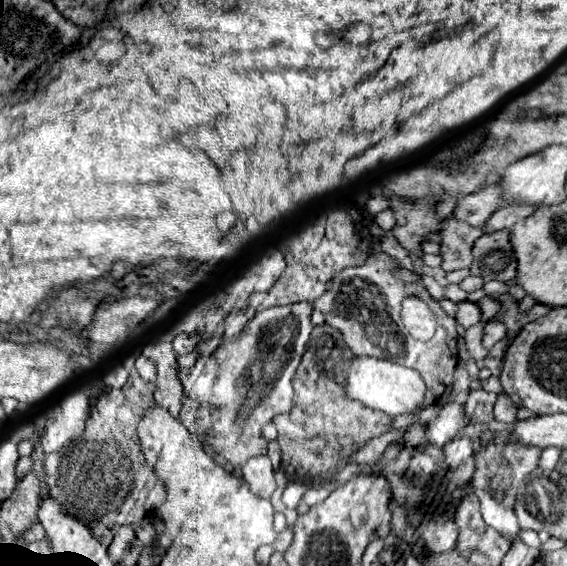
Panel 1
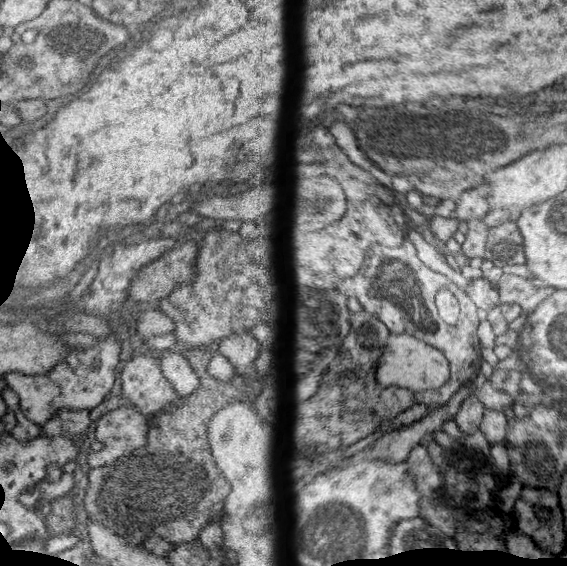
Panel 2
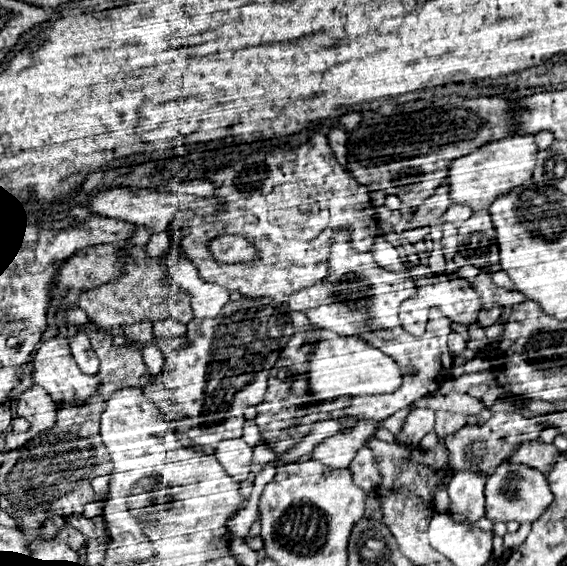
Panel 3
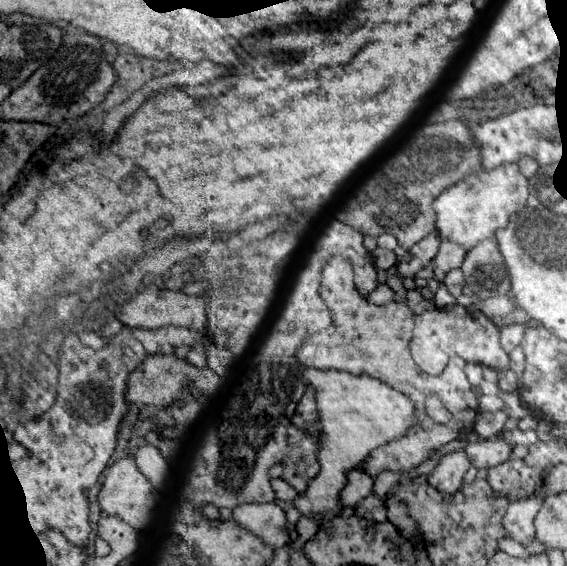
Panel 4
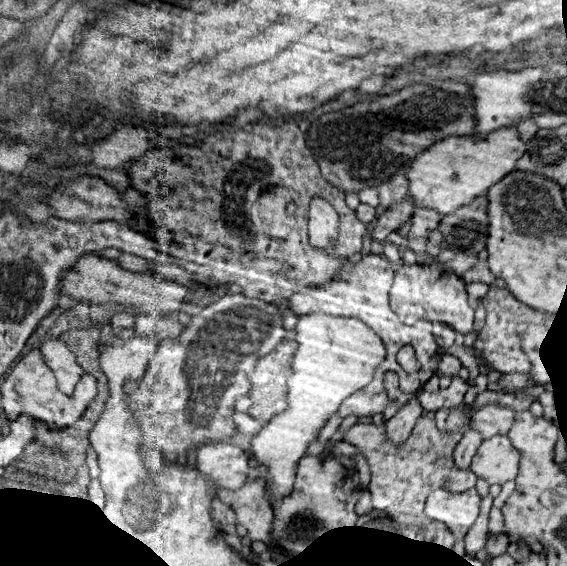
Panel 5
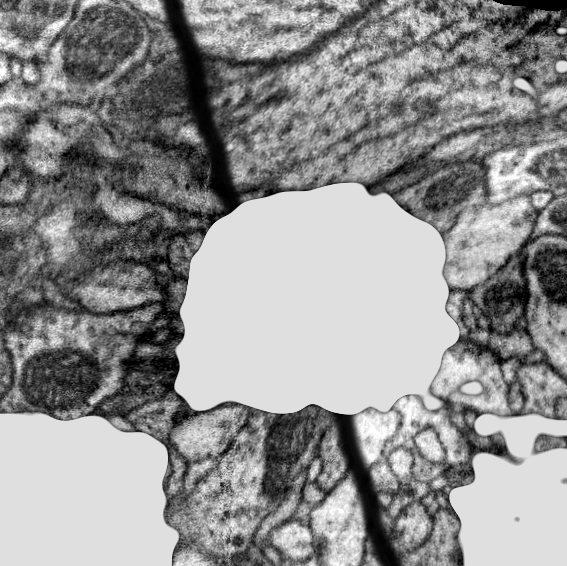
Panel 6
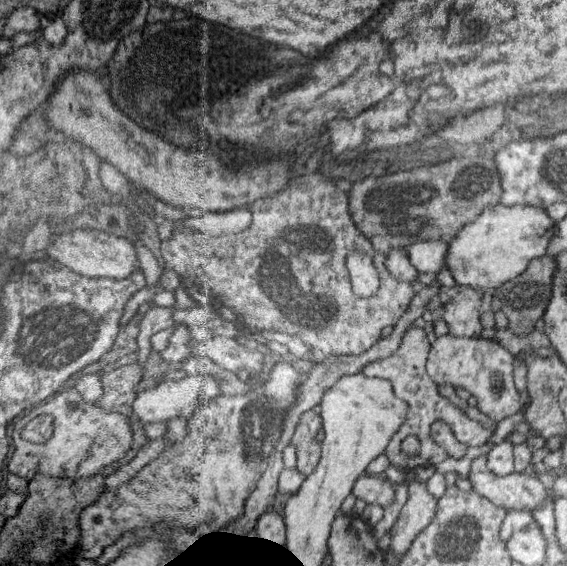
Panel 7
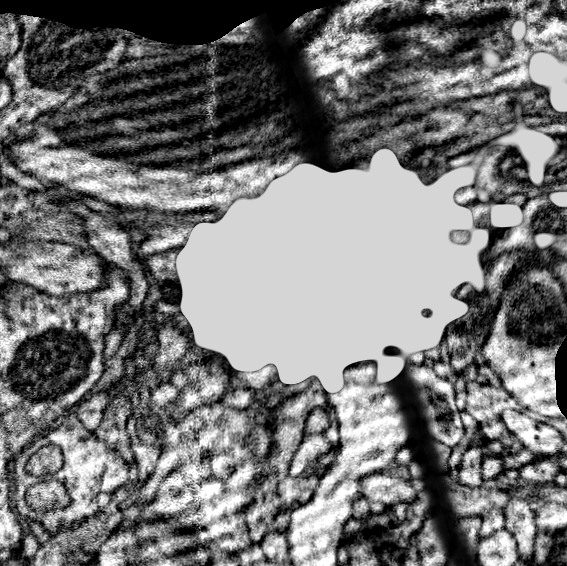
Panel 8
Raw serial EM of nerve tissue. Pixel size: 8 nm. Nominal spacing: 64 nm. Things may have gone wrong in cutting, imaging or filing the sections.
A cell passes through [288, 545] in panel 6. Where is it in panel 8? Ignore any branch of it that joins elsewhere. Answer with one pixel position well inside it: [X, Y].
[275, 547]

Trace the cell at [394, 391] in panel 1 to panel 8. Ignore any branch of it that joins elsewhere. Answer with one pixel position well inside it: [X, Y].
[377, 402]

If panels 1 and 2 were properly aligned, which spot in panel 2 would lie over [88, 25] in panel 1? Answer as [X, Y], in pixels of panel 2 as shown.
[135, 22]

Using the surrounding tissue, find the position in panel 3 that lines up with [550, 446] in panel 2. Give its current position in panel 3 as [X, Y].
[492, 448]

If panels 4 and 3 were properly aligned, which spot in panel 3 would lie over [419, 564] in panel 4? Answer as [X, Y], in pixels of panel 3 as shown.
[365, 514]

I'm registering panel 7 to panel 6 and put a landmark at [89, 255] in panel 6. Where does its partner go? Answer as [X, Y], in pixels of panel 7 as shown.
[86, 223]

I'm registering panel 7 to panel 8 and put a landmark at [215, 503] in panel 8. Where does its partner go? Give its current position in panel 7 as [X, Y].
[216, 484]

